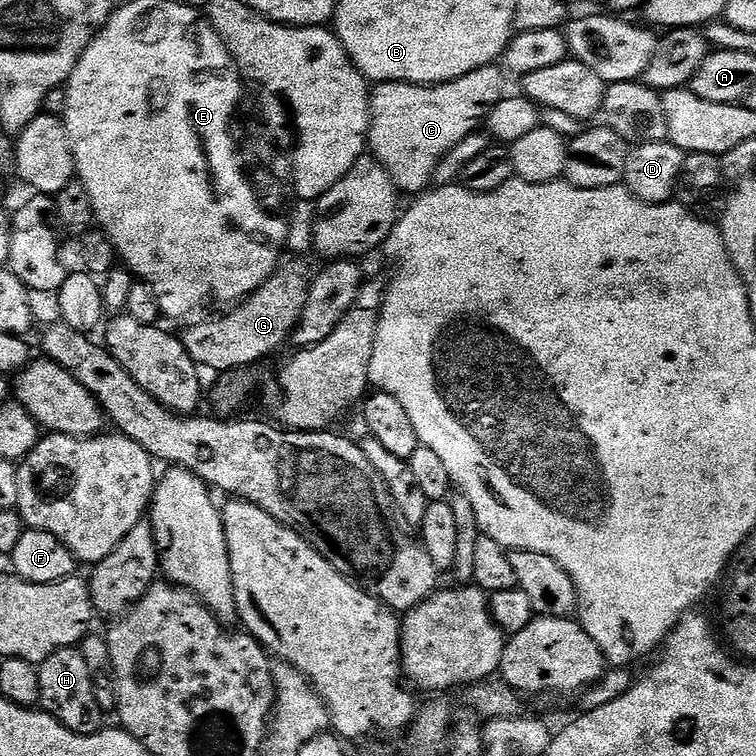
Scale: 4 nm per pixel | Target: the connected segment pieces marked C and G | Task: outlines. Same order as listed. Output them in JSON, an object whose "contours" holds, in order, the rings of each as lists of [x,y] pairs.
{"contours":[[[[487,64],[445,84],[429,86],[390,82],[376,84],[371,89],[372,125],[368,127],[368,148],[376,161],[388,171],[401,193],[423,193],[432,184],[434,170],[438,170],[438,162],[442,162],[444,155],[454,150],[454,146],[458,146],[462,138],[477,131],[487,121],[488,115],[492,113],[492,107],[505,95],[503,75],[505,76],[505,73],[496,64]]],[[[304,258],[281,259],[272,277],[247,300],[237,303],[217,320],[204,320],[182,332],[186,350],[195,364],[201,369],[217,368],[217,373],[227,374],[233,370],[247,369],[247,364],[258,363],[284,342],[286,344],[296,331],[302,310],[306,310],[310,283],[308,262]]]]}

